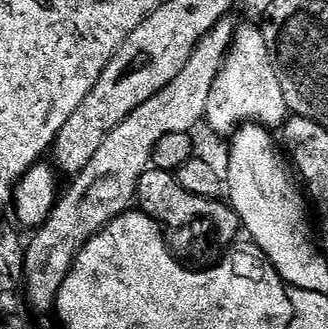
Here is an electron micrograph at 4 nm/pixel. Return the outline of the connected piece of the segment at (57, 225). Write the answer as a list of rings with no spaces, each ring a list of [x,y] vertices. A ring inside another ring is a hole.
[[[229,18],[218,22],[218,26],[214,26],[214,30],[210,30],[210,34],[206,34],[206,38],[202,38],[202,42],[196,47],[190,62],[186,62],[186,67],[182,69],[182,74],[178,74],[178,78],[174,78],[174,82],[170,82],[170,86],[158,90],[158,94],[154,94],[154,98],[150,98],[150,102],[142,102],[142,106],[138,106],[138,110],[134,110],[134,114],[130,114],[130,118],[126,118],[118,127],[110,130],[110,134],[106,134],[102,146],[98,146],[98,151],[90,160],[89,165],[73,177],[68,190],[65,194],[63,191],[63,194],[57,199],[48,219],[35,231],[33,235],[35,237],[32,240],[29,239],[26,246],[26,266],[24,267],[24,292],[26,300],[28,294],[28,300],[36,311],[51,313],[55,309],[62,282],[67,278],[78,252],[110,221],[116,220],[117,217],[124,215],[133,207],[138,182],[151,165],[154,146],[158,141],[165,134],[192,132],[195,124],[199,120],[201,123],[205,119],[206,102],[210,102],[210,86],[214,86],[214,78],[218,78],[220,67],[227,59],[228,51],[232,48],[232,39],[236,36],[238,24],[234,20]]]

